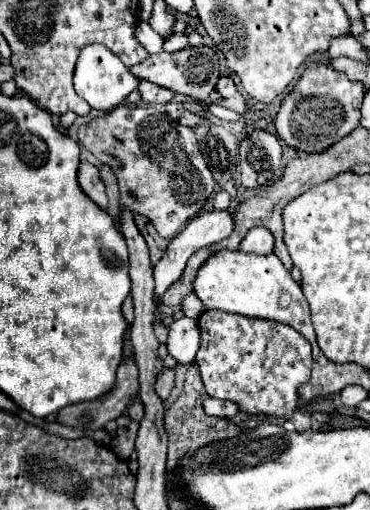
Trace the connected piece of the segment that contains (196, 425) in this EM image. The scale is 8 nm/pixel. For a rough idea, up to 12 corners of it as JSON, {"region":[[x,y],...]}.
{"region":[[190,365],[166,411],[168,471],[182,455],[242,431],[202,409],[206,391]]}

